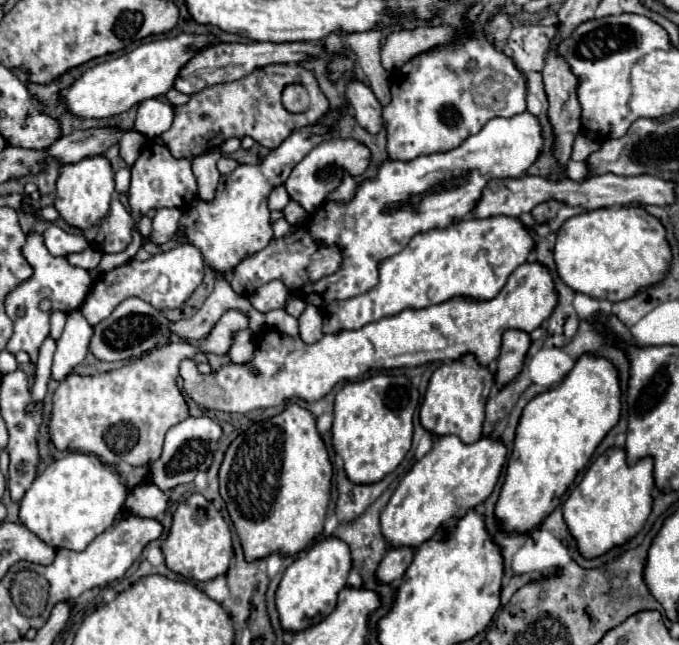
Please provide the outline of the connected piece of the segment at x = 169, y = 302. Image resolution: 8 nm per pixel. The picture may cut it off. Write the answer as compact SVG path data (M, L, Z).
M179 245L175 249L163 251L153 255L147 261L137 261L131 259L125 265L103 273L99 279L95 279L85 303L83 303L83 315L91 325L97 325L99 321L107 319L111 315L111 311L125 301L127 297L139 297L145 299L147 303L151 303L153 307L157 307L159 311L163 309L177 309L181 307L191 295L193 291L201 285L203 281L203 255L195 245Z

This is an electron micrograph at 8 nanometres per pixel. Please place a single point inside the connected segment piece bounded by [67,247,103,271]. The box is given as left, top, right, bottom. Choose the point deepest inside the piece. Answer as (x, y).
(88, 260)

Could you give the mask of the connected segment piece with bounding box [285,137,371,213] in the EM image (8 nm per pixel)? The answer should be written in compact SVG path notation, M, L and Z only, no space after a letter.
M333 137L333 139L323 141L317 147L313 147L293 167L289 179L285 181L285 189L287 189L289 197L295 203L299 203L307 213L313 213L339 187L339 183L341 183L341 179L343 179L345 173L349 173L351 177L361 175L369 167L369 161L371 161L371 153L369 153L369 149L363 143L359 143L355 139L339 139L339 137Z

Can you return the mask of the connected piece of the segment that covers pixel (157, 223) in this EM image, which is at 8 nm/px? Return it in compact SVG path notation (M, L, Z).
M173 207L173 209L159 209L157 215L153 217L153 233L149 237L149 241L153 243L165 243L171 239L171 235L177 231L179 227L179 219L181 219L183 211Z

